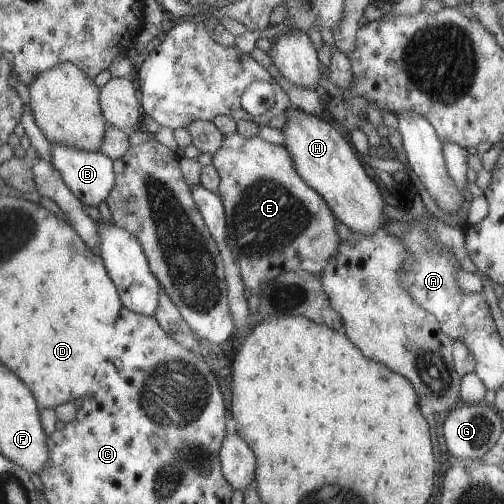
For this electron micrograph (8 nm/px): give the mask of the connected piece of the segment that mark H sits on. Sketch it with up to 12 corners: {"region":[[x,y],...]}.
{"region":[[290,105],[281,128],[297,175],[348,229],[379,231],[383,200],[351,146]]}

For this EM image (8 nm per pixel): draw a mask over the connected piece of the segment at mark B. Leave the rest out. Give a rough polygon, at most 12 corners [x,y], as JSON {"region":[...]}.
{"region":[[49,142],[51,163],[85,206],[107,203],[114,161]]}

